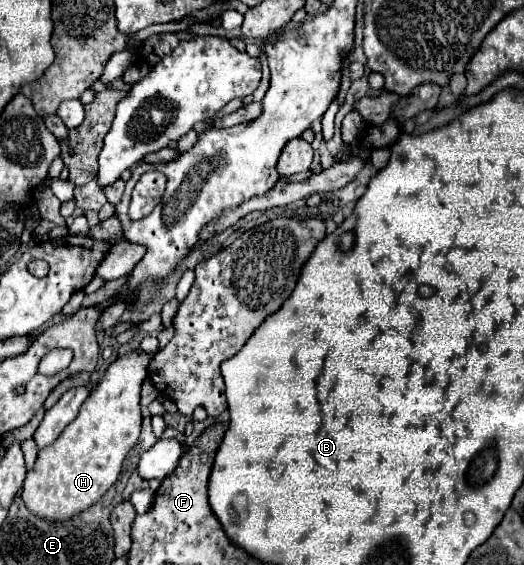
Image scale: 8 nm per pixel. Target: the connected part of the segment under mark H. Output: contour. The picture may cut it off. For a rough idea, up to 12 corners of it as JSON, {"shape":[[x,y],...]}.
{"shape":[[151,356],[109,364],[21,498],[67,520],[119,478]]}

